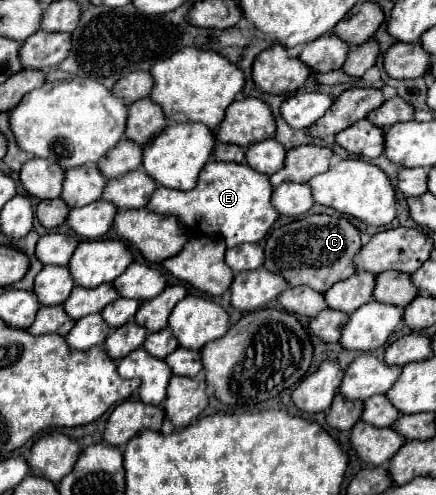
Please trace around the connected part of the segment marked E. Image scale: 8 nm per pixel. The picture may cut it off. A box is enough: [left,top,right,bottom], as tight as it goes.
[147,160,277,248]

